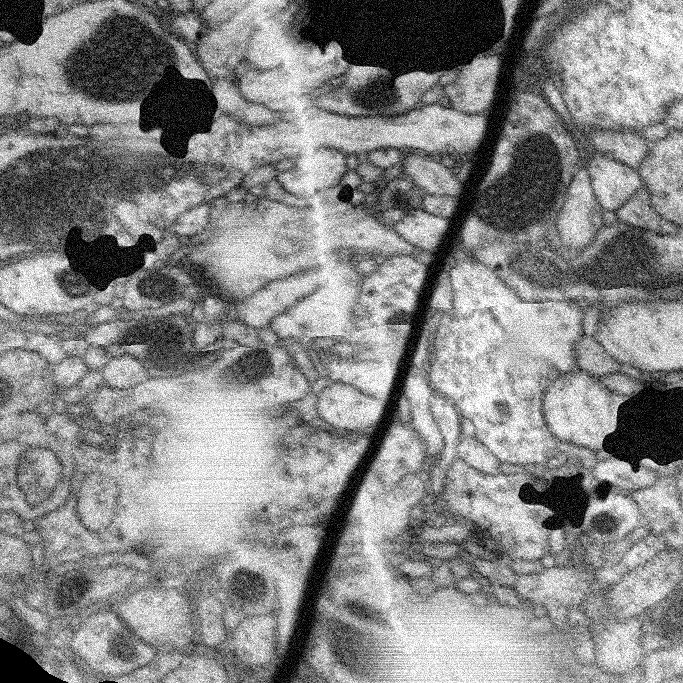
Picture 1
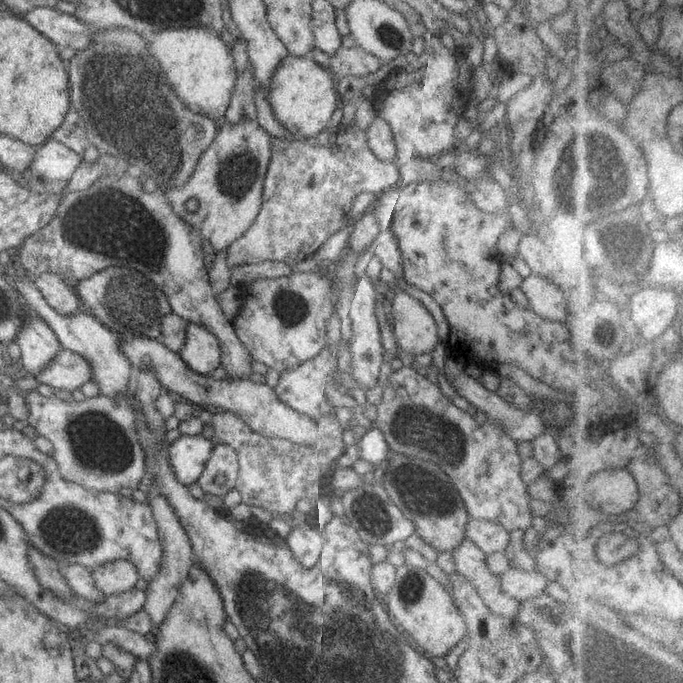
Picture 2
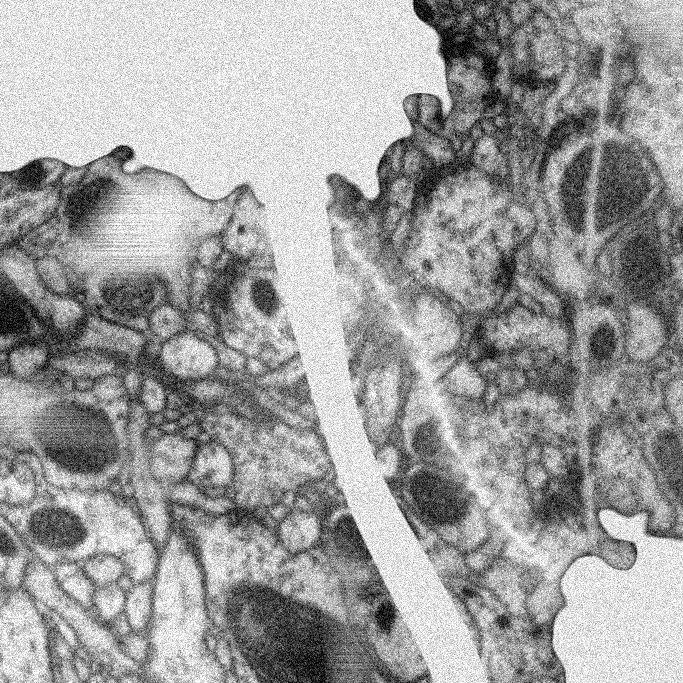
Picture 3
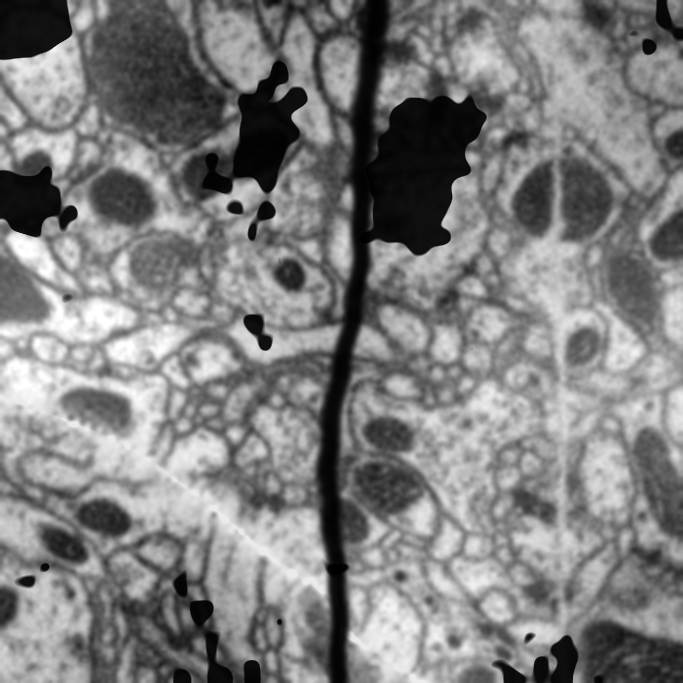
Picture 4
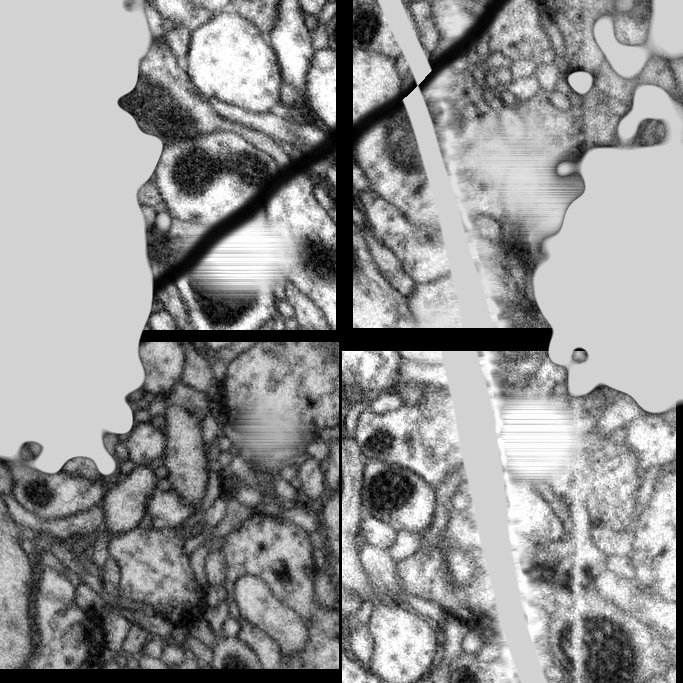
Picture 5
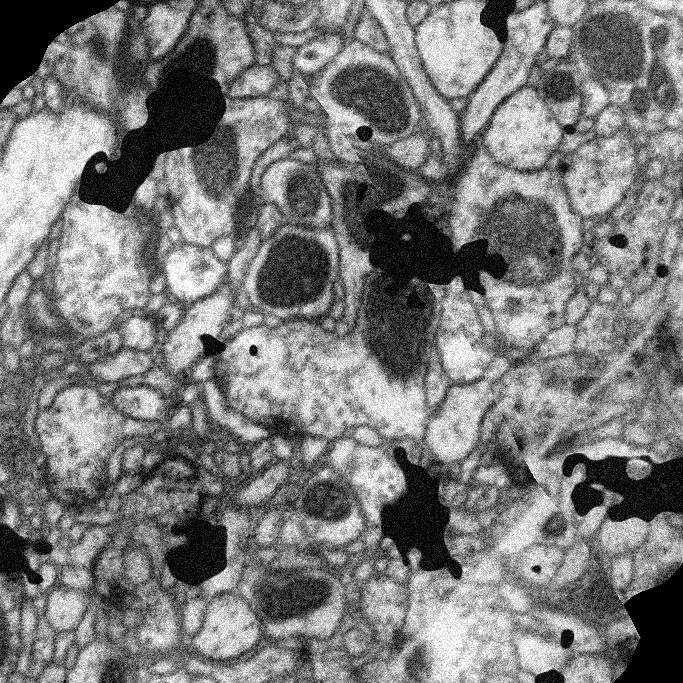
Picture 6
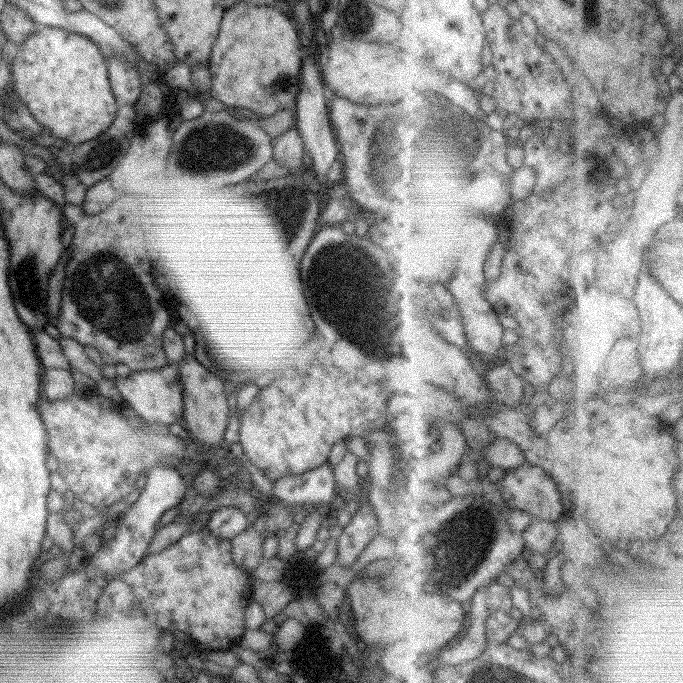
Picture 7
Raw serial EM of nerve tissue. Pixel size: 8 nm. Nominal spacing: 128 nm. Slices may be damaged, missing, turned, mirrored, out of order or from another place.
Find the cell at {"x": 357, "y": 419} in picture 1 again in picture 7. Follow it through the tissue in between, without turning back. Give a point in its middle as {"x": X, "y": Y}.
{"x": 484, "y": 333}

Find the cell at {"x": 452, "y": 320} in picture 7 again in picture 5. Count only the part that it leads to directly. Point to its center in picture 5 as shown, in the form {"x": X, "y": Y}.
{"x": 386, "y": 261}

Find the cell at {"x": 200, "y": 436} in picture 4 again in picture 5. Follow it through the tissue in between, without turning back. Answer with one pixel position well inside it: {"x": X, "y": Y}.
{"x": 147, "y": 442}

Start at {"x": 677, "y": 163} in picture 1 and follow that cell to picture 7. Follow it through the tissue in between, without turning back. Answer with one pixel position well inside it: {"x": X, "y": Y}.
{"x": 61, "y": 78}

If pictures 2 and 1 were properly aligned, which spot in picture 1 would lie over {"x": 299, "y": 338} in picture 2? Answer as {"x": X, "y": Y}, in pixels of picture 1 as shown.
{"x": 374, "y": 316}

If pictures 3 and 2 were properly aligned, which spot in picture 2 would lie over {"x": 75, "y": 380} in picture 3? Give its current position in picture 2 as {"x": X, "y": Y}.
{"x": 90, "y": 383}

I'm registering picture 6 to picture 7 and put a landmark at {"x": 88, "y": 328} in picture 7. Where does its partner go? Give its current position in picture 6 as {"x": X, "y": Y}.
{"x": 177, "y": 171}

